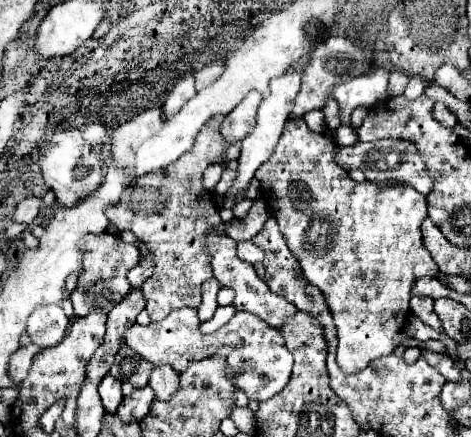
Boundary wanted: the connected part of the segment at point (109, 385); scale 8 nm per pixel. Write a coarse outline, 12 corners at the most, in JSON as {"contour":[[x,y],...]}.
{"contour":[[105,375],[99,385],[107,413],[117,413],[123,393],[115,377]]}

